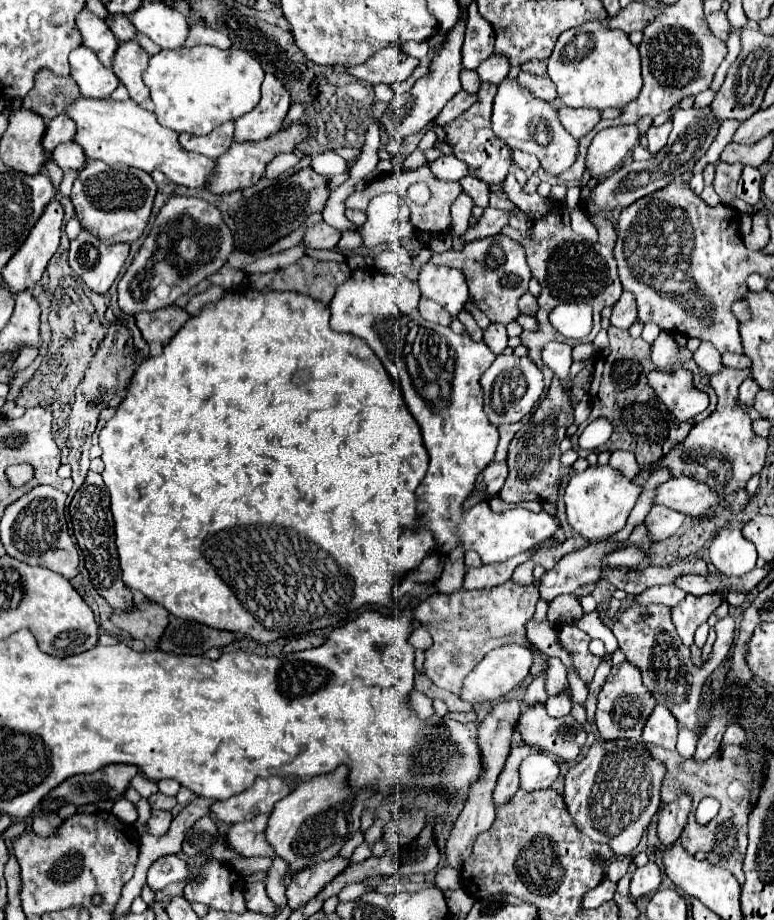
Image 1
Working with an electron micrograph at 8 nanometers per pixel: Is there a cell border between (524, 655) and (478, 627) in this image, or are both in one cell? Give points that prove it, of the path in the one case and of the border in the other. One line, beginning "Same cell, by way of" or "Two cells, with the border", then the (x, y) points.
Two cells, with the border (458, 695), (461, 692), (465, 677), (473, 671), (489, 651), (504, 647), (505, 645), (529, 645)

